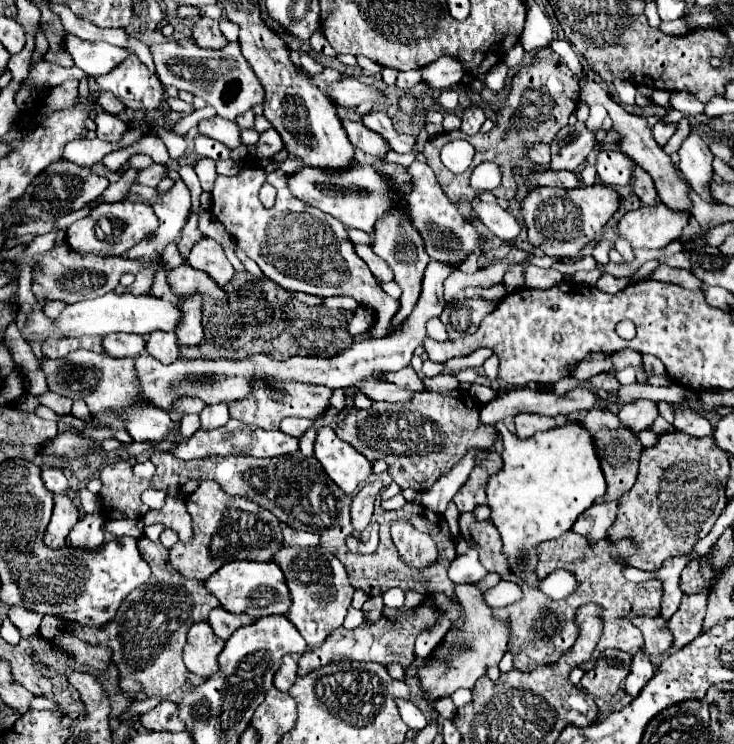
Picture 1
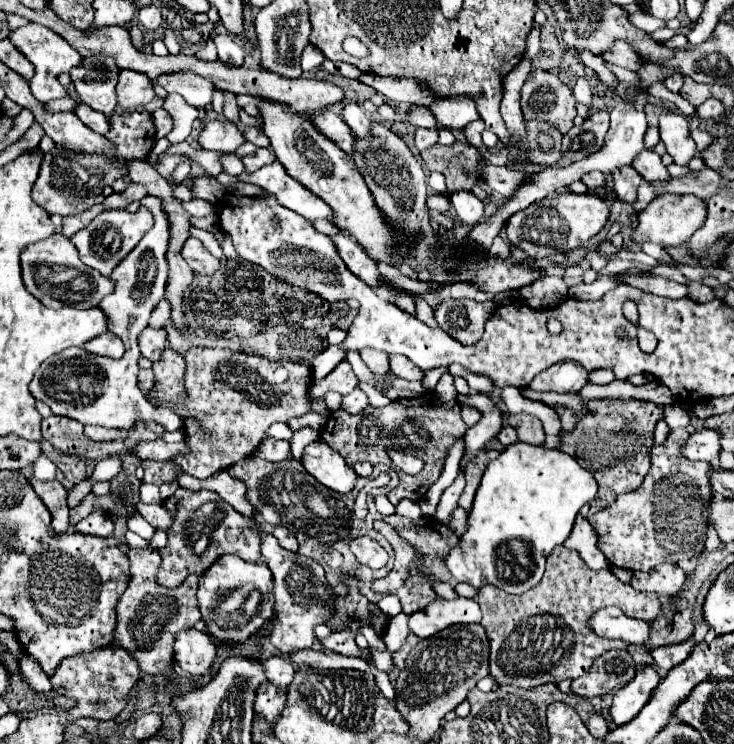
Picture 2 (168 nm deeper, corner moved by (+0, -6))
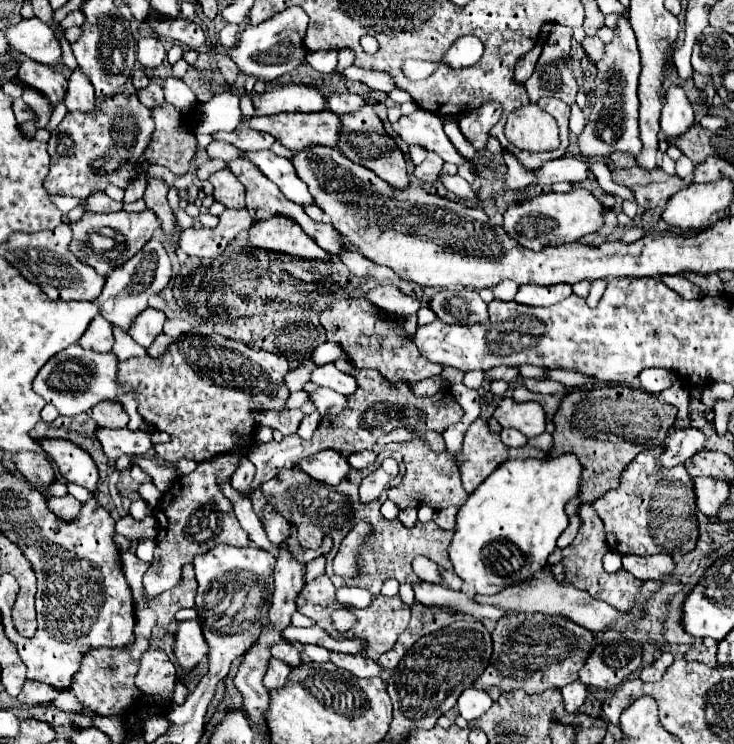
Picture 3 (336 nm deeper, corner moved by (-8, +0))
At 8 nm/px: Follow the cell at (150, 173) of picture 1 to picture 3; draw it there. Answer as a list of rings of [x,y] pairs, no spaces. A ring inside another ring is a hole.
[[[105,192],[91,194],[85,202],[87,202],[89,212],[119,212],[119,210],[123,210],[123,202],[109,198]]]

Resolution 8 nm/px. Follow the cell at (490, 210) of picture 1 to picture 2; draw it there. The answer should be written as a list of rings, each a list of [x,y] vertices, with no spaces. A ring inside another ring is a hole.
[[[465,190],[451,192],[449,200],[451,200],[451,206],[455,208],[455,212],[463,224],[473,226],[483,220],[483,204],[473,192],[465,192]]]

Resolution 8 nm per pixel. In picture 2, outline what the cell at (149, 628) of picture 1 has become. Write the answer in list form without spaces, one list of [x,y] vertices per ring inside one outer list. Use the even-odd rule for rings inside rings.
[[[155,548],[145,550],[129,550],[131,564],[131,580],[123,596],[117,604],[117,630],[115,644],[123,646],[131,656],[139,662],[141,670],[149,674],[165,674],[171,668],[173,658],[173,642],[179,630],[191,628],[201,620],[201,612],[197,608],[197,580],[199,576],[187,576],[179,588],[163,588],[155,582],[155,574],[161,566],[161,556]]]

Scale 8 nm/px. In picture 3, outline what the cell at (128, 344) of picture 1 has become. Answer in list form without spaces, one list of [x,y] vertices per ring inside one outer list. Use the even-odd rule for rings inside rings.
[[[97,316],[93,320],[93,326],[89,326],[89,330],[81,336],[79,342],[83,348],[95,350],[95,352],[109,352],[115,344],[113,338],[113,324],[107,322],[103,316]]]

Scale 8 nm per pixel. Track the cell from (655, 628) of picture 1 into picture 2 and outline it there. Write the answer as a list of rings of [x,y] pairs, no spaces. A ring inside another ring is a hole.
[[[601,608],[589,618],[589,628],[601,638],[625,640],[629,644],[645,644],[649,638],[649,622],[625,616],[619,608]]]

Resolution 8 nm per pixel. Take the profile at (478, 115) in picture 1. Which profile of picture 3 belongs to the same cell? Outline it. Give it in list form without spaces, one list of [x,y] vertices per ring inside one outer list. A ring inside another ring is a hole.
[[[489,102],[483,104],[477,110],[469,110],[461,116],[459,128],[465,134],[465,138],[475,146],[475,150],[482,151],[489,140],[489,130],[495,124],[497,110],[489,106]]]

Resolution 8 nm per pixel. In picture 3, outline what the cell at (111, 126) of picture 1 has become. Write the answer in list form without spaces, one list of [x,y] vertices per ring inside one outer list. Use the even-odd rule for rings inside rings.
[[[73,70],[71,78],[69,78],[69,86],[67,86],[67,94],[65,94],[65,104],[67,110],[79,110],[79,112],[93,112],[97,108],[95,102],[95,92],[89,80],[85,80],[85,74],[81,74],[81,70]]]

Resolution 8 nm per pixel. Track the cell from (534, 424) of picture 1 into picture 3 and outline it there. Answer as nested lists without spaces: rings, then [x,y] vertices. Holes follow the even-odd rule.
[[[505,396],[499,400],[493,416],[503,428],[517,428],[527,438],[535,438],[545,432],[545,410],[537,402],[519,404],[511,396]]]

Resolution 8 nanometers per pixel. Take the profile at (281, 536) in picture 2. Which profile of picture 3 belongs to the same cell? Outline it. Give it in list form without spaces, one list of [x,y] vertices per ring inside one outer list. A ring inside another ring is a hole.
[[[267,514],[263,518],[265,518],[265,532],[271,542],[277,544],[277,542],[285,542],[287,538],[291,538],[293,528],[285,518],[281,518],[279,514]]]

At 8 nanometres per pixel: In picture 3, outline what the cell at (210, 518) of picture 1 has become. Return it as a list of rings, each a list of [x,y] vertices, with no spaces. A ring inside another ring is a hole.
[[[221,454],[211,460],[199,462],[195,472],[175,478],[171,488],[163,494],[159,506],[155,508],[155,520],[159,524],[155,560],[151,562],[143,578],[145,594],[149,594],[149,598],[175,588],[181,582],[181,568],[193,562],[195,556],[209,552],[217,544],[241,548],[249,546],[249,534],[241,528],[233,512],[233,504],[221,492],[221,482],[227,482],[233,476],[238,462],[237,454]]]

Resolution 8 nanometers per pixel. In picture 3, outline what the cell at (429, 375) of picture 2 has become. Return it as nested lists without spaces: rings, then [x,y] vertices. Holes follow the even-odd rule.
[[[365,298],[359,300],[335,300],[327,310],[321,312],[321,324],[327,330],[327,340],[341,344],[341,348],[347,352],[349,360],[357,368],[375,368],[379,370],[389,382],[417,382],[423,378],[431,378],[441,374],[443,366],[429,362],[421,356],[417,346],[413,346],[415,326],[418,325],[415,316],[399,318],[395,314],[381,314],[381,310],[367,302]],[[387,318],[399,318],[403,326],[389,324]]]

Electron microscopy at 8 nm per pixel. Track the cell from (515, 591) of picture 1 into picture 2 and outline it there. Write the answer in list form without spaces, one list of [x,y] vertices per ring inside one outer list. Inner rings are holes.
[[[455,598],[455,600],[433,600],[423,610],[417,610],[409,616],[409,628],[419,638],[429,638],[439,630],[453,624],[479,624],[481,608],[473,598]]]

